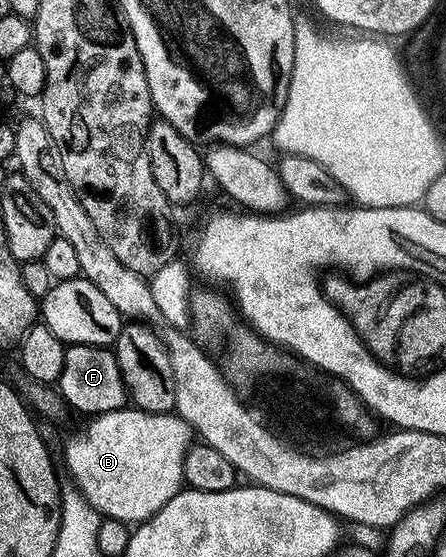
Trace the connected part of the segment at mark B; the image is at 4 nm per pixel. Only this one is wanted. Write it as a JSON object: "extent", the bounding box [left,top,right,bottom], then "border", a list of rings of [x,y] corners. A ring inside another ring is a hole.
{"extent":[63,408,193,524],"border":[[[124,408],[94,415],[84,430],[67,442],[63,450],[63,462],[71,473],[74,489],[82,494],[91,507],[104,519],[112,518],[128,524],[142,524],[178,494],[184,485],[183,461],[187,449],[193,445],[191,425],[184,418],[170,414],[146,414],[143,410]]]}

